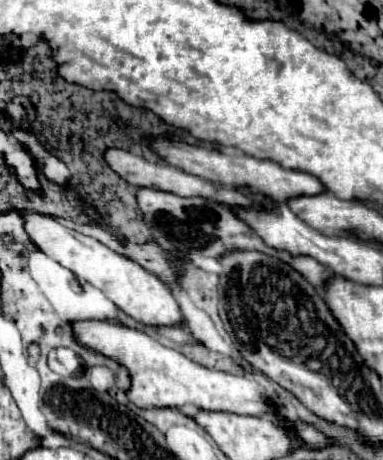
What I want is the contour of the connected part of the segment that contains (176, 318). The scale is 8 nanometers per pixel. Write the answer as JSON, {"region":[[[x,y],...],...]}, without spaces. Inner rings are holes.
{"region":[[[24,212],[24,220],[28,236],[48,258],[74,272],[76,278],[100,288],[106,298],[110,298],[120,310],[124,310],[136,322],[144,326],[162,326],[162,324],[180,324],[184,320],[182,310],[172,292],[154,274],[146,272],[140,264],[128,260],[126,256],[116,254],[114,250],[106,248],[94,238],[88,238],[76,230],[58,224],[52,216]]]}

